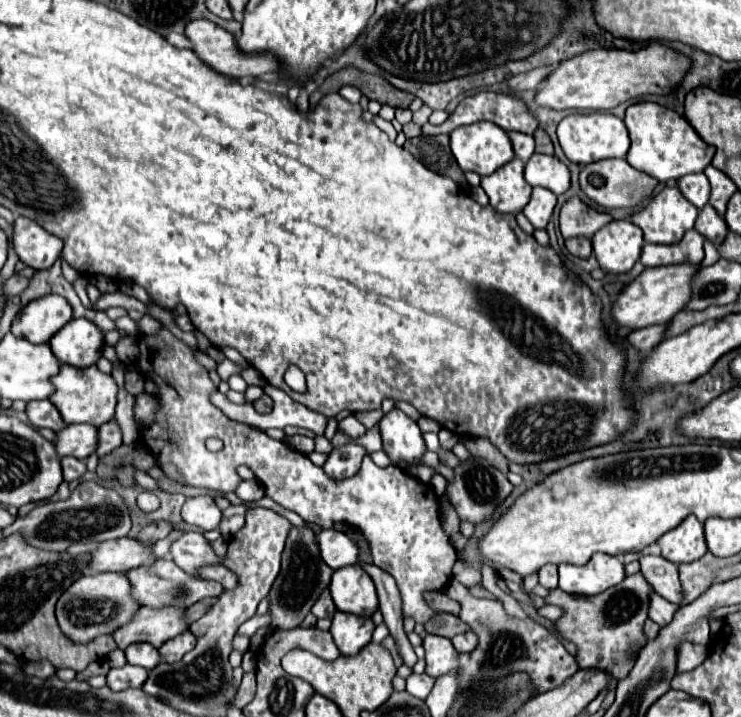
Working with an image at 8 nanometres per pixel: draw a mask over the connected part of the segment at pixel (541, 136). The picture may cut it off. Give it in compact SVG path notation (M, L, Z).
M536 130L534 132L534 140L536 140L536 152L544 152L544 154L554 154L554 146L548 138L548 134L544 130Z

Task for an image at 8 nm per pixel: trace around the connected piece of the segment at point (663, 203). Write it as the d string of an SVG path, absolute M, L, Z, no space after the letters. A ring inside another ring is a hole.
M666 186L650 204L632 216L632 222L642 228L644 240L650 244L676 244L694 228L698 208L688 204L676 186Z

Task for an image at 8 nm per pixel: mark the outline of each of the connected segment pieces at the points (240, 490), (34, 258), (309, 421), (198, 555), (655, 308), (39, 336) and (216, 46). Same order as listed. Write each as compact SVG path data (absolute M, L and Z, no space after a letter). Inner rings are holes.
M256 479L242 480L242 484L236 488L236 494L244 502L254 502L264 497L264 488Z
M22 216L14 222L12 244L18 258L34 270L50 268L62 250L62 242L56 236L44 232L44 228L40 228L36 222Z
M270 384L263 387L264 393L273 400L273 409L268 414L268 422L258 422L258 414L252 416L252 424L256 428L286 428L286 426L300 426L308 428L316 434L324 434L328 418L314 412L298 402L294 402L284 390Z
M184 532L178 536L170 546L170 558L192 576L198 576L196 570L206 564L222 562L200 532Z
M672 264L672 266L660 266L660 268L644 268L644 272L638 278L634 278L618 294L618 300L612 306L612 320L618 322L618 326L626 326L630 330L638 330L638 328L654 326L654 324L666 324L688 302L690 280L696 274L696 270L698 270L698 266L694 266L694 264Z
M48 294L24 306L22 314L12 322L12 334L42 344L48 342L68 320L72 320L70 304L62 296Z
M194 20L194 22L190 22L190 24L186 26L184 34L186 34L186 38L190 40L192 50L196 52L196 56L198 56L204 64L210 66L214 72L224 74L224 76L228 76L228 78L244 78L244 76L258 78L258 76L262 76L262 74L266 74L266 72L276 72L276 70L278 70L278 66L276 66L278 62L274 60L274 56L270 56L270 54L264 54L264 56L262 56L262 54L254 54L254 56L250 56L250 54L240 52L238 46L236 46L234 36L232 36L230 32L226 32L224 28L216 26L214 22L210 22L210 20Z

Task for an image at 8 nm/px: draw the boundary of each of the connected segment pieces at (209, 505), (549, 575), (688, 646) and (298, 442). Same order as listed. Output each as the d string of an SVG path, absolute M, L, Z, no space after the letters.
M196 496L188 498L184 508L182 508L182 520L186 524L192 524L200 530L214 530L222 518L222 512L214 504L212 498L208 496Z
M546 566L538 572L538 578L540 578L540 586L548 588L548 590L554 590L558 588L558 568L556 566Z
M680 642L678 646L678 674L692 672L696 666L700 666L706 660L708 652L706 646L692 644L692 642Z
M290 436L288 438L290 440L284 440L288 446L292 446L292 448L296 448L305 454L314 452L314 440L312 438L308 438L308 436Z

